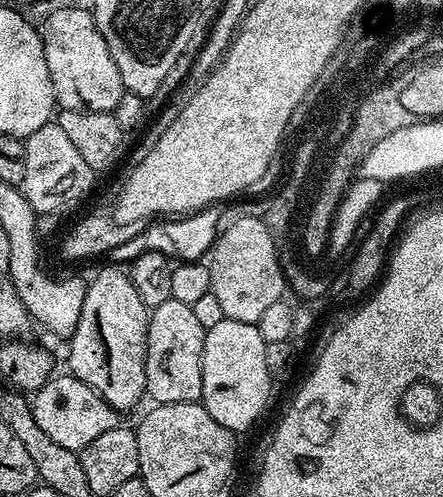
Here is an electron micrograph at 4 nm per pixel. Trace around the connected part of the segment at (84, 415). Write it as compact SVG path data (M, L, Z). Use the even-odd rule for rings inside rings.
M71 372L63 373L49 378L43 388L31 395L31 410L38 428L46 432L50 439L63 448L79 452L86 448L86 444L90 444L90 440L102 436L102 432L110 432L110 428L121 425L122 414Z

